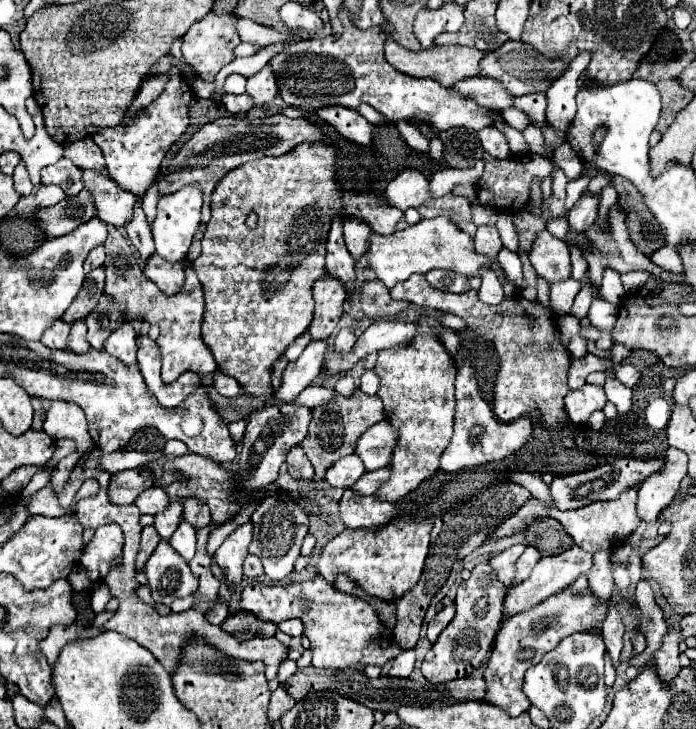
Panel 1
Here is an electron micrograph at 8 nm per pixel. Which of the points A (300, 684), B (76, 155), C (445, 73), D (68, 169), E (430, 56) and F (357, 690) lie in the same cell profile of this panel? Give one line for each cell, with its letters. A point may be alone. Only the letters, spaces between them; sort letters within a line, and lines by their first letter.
A F
B
C E
D

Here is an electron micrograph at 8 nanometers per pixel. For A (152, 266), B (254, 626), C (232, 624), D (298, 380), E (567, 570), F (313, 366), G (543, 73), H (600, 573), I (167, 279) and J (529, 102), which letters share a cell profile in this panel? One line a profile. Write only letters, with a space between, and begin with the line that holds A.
A I
B C
D F
E
G
H
J

